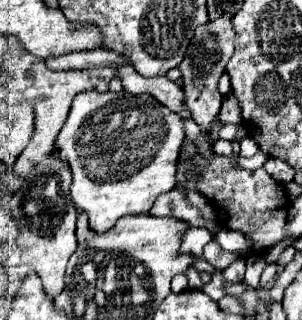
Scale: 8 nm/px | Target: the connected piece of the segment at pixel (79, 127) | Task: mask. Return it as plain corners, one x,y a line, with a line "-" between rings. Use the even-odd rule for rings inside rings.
84,92
76,96
68,120
56,138
56,148
72,168
70,194
76,208
88,214
90,228
94,232
106,232
122,216
146,214
160,194
170,192
176,184
176,160
182,140
182,118
168,112
168,108
148,94

